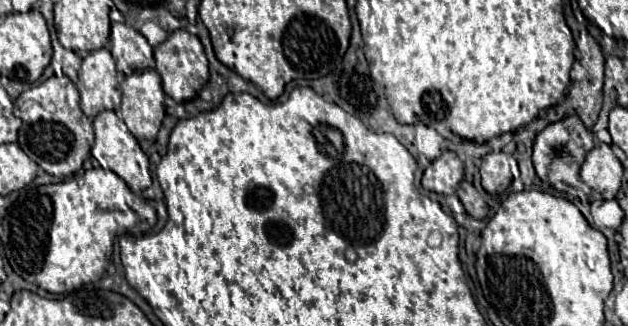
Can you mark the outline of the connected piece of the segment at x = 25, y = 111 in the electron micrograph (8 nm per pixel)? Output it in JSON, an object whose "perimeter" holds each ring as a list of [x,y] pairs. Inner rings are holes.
{"perimeter":[[[52,76],[46,82],[24,90],[16,98],[16,108],[22,118],[18,144],[38,166],[58,178],[72,176],[82,168],[84,161],[90,157],[94,130],[92,120],[80,110],[80,94],[70,78]]]}

